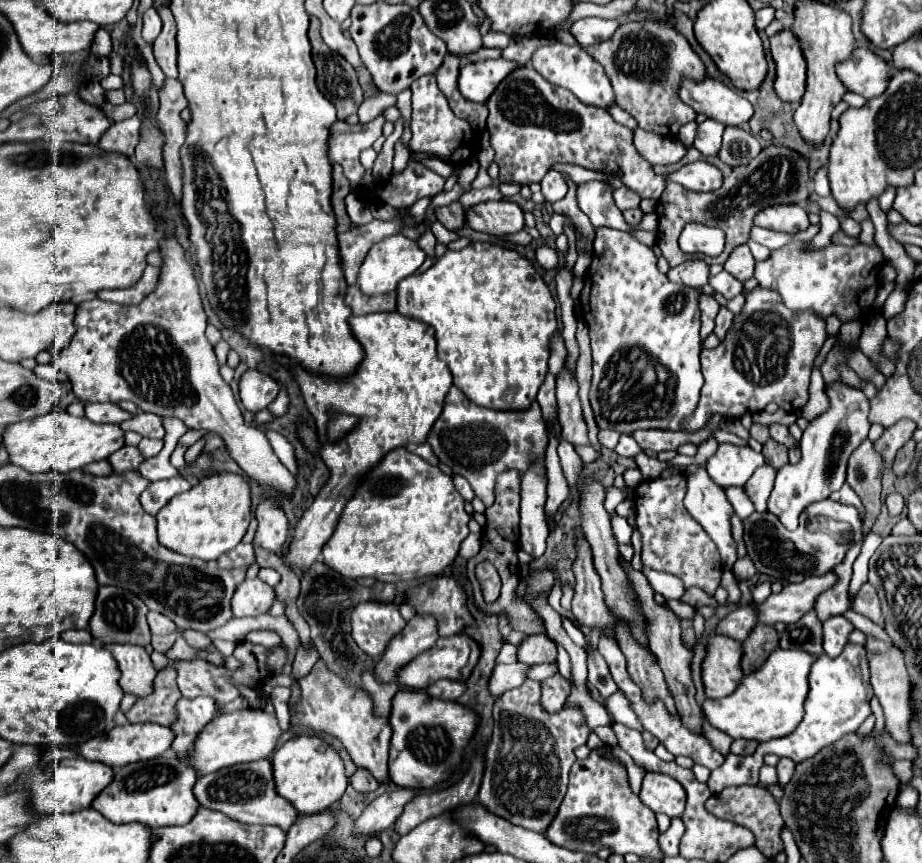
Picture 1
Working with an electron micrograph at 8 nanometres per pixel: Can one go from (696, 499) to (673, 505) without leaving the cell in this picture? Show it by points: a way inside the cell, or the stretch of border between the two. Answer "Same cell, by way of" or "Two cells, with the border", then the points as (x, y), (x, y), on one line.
Two cells, with the border (685, 473), (687, 475), (687, 493), (684, 499), (685, 508), (701, 524), (705, 532), (709, 534), (710, 539), (717, 545), (717, 550), (724, 567)

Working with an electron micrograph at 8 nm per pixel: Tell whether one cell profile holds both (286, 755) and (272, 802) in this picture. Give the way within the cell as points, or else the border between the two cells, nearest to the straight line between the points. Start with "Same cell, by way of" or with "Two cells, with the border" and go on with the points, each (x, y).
Two cells, with the border (272, 761), (277, 794), (290, 800), (291, 804), (300, 812), (300, 815)

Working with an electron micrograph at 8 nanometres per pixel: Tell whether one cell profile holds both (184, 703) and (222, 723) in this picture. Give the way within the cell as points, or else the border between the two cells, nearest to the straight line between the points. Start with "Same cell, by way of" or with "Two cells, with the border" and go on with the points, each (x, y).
Two cells, with the border (189, 763), (189, 752), (197, 736), (217, 713)

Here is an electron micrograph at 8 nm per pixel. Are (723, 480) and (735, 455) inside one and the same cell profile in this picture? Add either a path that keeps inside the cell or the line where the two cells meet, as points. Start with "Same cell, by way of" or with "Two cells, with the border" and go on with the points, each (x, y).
Same cell, by way of (726, 479)

